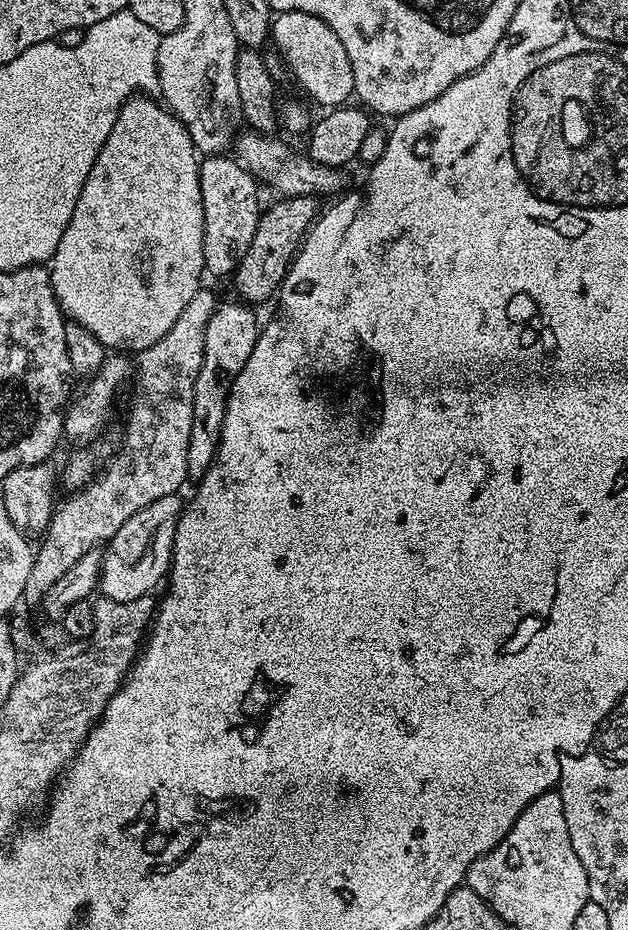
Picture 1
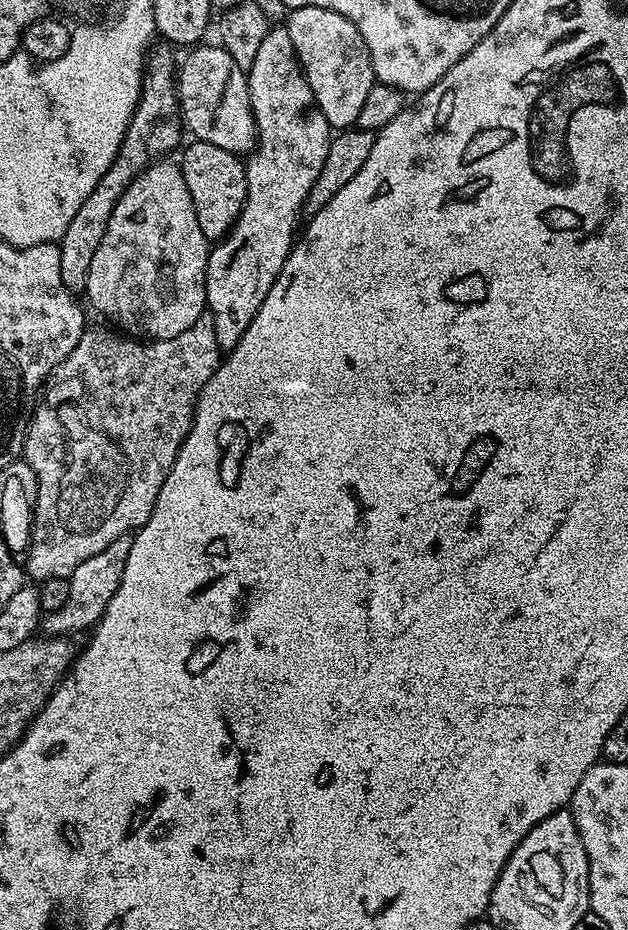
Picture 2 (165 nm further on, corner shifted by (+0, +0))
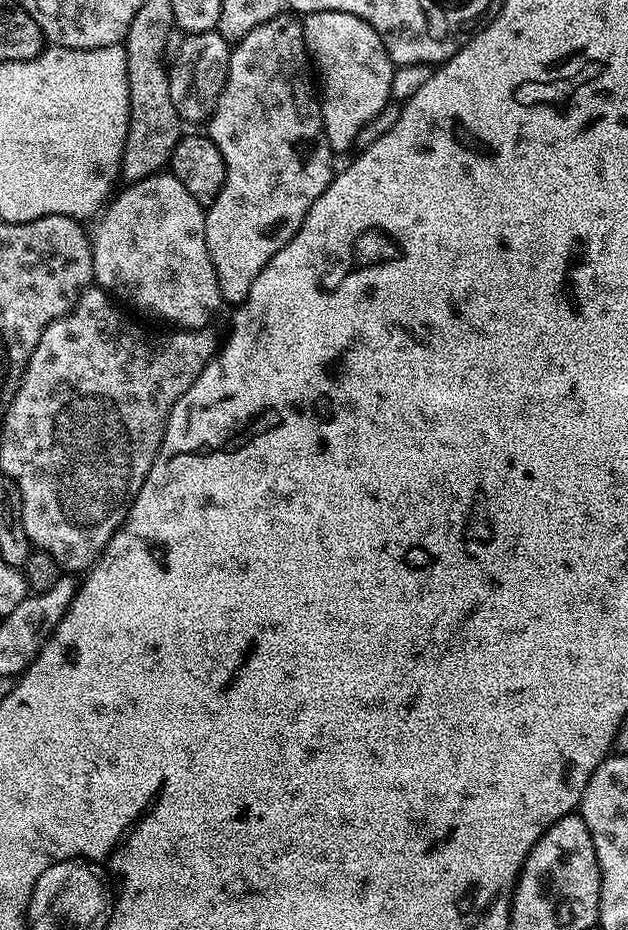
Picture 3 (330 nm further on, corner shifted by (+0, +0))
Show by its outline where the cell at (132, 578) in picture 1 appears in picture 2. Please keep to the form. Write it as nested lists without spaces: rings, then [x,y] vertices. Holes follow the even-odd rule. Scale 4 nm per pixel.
[[[120,537],[112,542],[106,550],[86,559],[81,566],[78,566],[78,570],[72,572],[68,577],[70,598],[66,600],[66,606],[62,610],[47,613],[43,617],[42,632],[45,637],[64,638],[72,634],[68,632],[78,632],[84,629],[87,631],[99,621],[110,598],[114,596],[121,584],[125,560],[129,556],[129,546],[130,542]]]

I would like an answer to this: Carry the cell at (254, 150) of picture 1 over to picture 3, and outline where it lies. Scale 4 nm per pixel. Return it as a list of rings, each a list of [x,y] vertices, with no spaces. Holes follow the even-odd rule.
[[[193,32],[183,37],[180,53],[176,61],[171,61],[168,77],[170,78],[170,98],[178,110],[181,121],[203,125],[216,108],[218,98],[228,81],[228,57],[230,42],[225,36],[215,32]]]

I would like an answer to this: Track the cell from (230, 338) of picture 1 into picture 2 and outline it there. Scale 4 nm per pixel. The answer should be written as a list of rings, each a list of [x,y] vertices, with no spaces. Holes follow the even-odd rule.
[[[269,27],[266,38],[262,38],[262,46],[258,49],[258,58],[254,58],[254,66],[247,69],[246,75],[248,101],[252,103],[258,137],[254,151],[246,160],[248,193],[236,225],[209,251],[206,266],[206,308],[214,322],[214,334],[222,350],[231,350],[238,346],[250,322],[254,322],[262,302],[266,302],[270,286],[274,286],[278,274],[288,261],[288,253],[298,236],[300,216],[302,217],[304,212],[310,186],[314,186],[318,174],[322,174],[322,162],[326,162],[326,154],[330,150],[334,135],[333,129],[328,126],[328,119],[316,104],[316,96],[304,76],[300,61],[296,58],[294,42],[290,42],[287,27]]]

